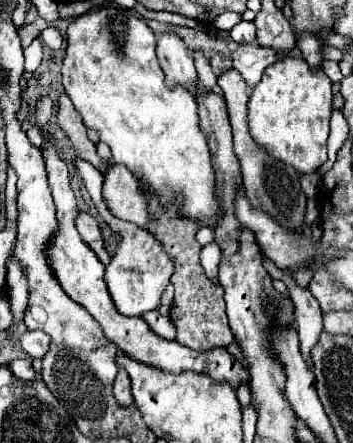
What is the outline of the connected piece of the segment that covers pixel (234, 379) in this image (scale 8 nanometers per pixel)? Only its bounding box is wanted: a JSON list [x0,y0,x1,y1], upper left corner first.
[43,142,249,390]

